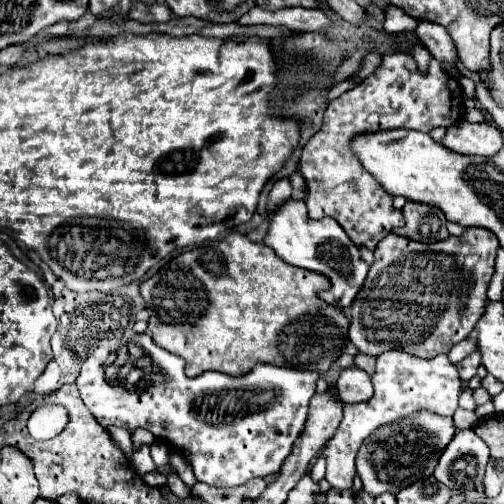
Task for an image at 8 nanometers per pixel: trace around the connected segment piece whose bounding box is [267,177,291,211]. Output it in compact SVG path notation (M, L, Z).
M283 177L283 179L279 179L275 185L273 185L273 189L271 189L271 193L269 193L269 205L267 205L267 209L271 211L273 207L277 207L277 203L281 205L285 199L289 199L291 197L291 183L289 183L289 179L287 177Z

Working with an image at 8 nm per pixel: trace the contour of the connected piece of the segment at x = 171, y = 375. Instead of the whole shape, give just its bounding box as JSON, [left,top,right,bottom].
[77,333,319,487]

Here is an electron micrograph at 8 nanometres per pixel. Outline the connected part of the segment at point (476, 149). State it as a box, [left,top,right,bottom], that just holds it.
[441,119,503,157]

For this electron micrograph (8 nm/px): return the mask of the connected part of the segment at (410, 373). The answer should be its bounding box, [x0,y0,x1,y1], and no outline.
[321,349,461,489]

